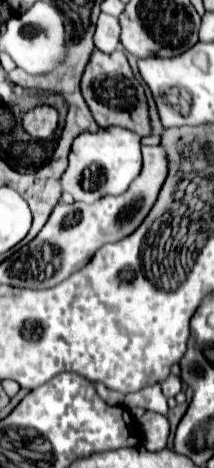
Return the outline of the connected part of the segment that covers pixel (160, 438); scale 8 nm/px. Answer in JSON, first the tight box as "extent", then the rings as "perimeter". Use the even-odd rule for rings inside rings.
{"extent":[139,412,169,450],"perimeter":[[[145,412],[139,418],[139,428],[143,434],[143,446],[147,450],[161,450],[167,446],[169,422],[165,416],[155,414],[155,412]]]}

